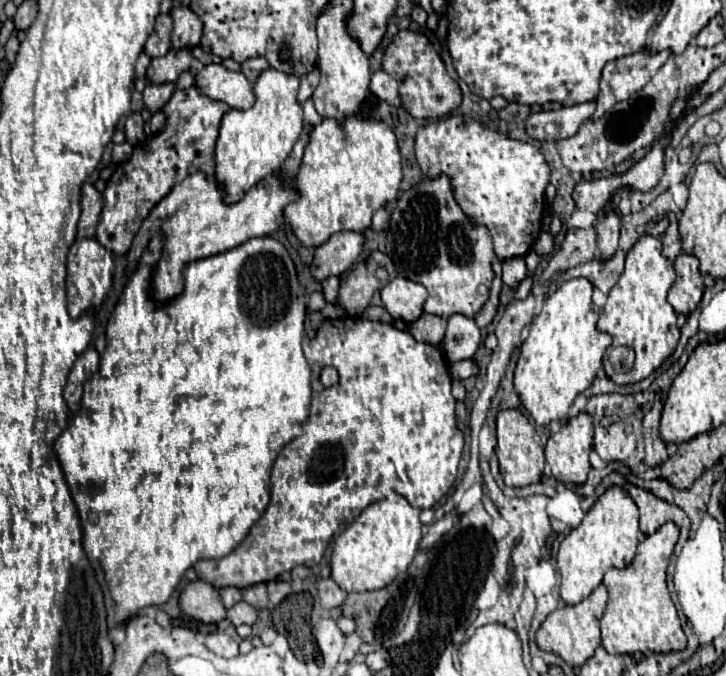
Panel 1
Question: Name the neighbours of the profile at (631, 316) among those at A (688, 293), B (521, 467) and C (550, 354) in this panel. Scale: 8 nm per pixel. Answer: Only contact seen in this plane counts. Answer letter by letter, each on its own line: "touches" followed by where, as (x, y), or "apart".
A: touches (670, 288)
B: apart
C: touches (603, 331)

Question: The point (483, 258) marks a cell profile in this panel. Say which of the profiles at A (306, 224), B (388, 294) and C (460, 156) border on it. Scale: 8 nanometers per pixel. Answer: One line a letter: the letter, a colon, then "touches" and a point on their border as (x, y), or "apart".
A: touches (397, 197)
B: touches (418, 283)
C: touches (463, 211)

